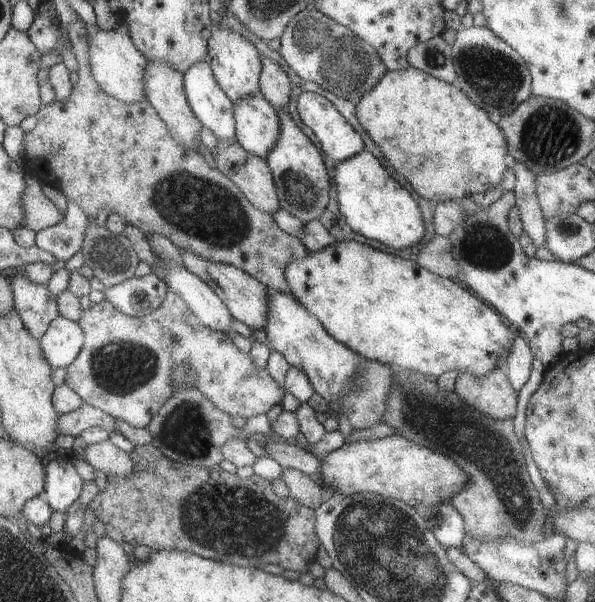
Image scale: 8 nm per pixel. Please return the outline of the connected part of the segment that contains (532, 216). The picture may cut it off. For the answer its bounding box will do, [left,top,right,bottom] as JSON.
[508,160,546,248]

